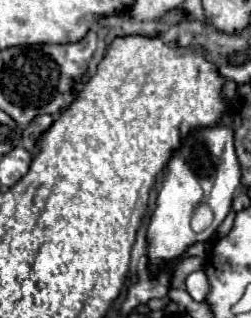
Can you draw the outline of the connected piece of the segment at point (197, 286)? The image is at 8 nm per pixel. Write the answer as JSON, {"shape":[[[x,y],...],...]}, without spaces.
{"shape":[[[195,271],[195,273],[191,273],[187,277],[187,291],[197,301],[201,301],[201,299],[207,297],[207,293],[209,293],[209,281],[207,281],[205,271]]]}

